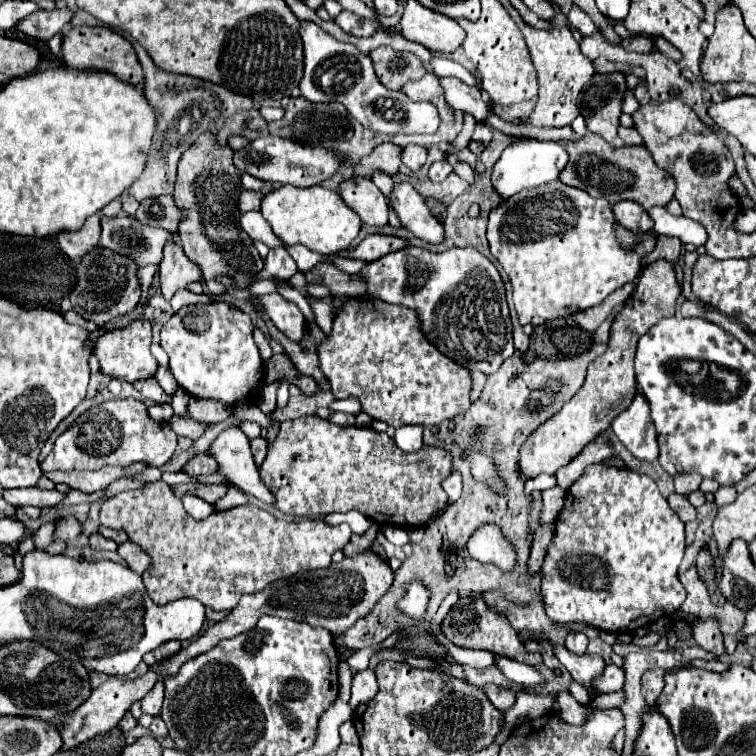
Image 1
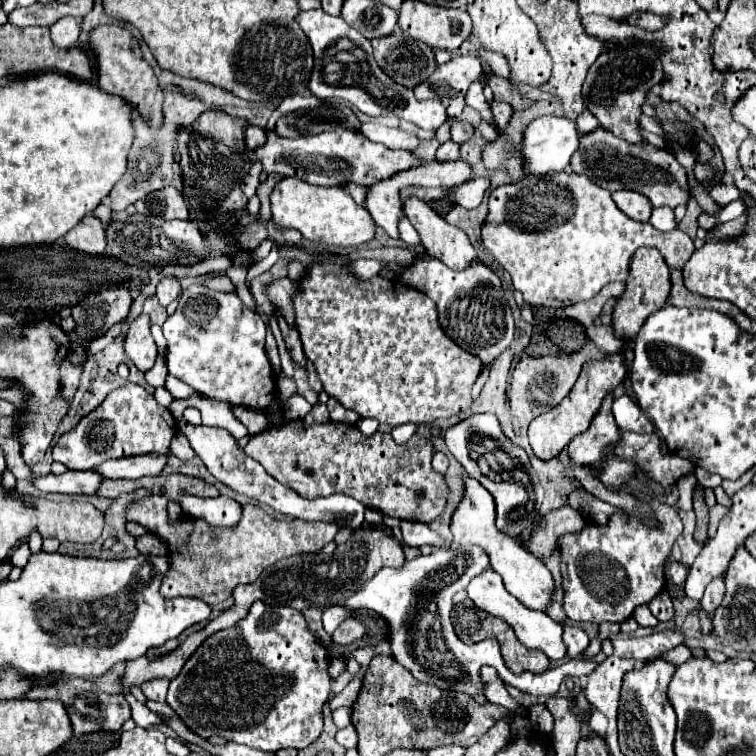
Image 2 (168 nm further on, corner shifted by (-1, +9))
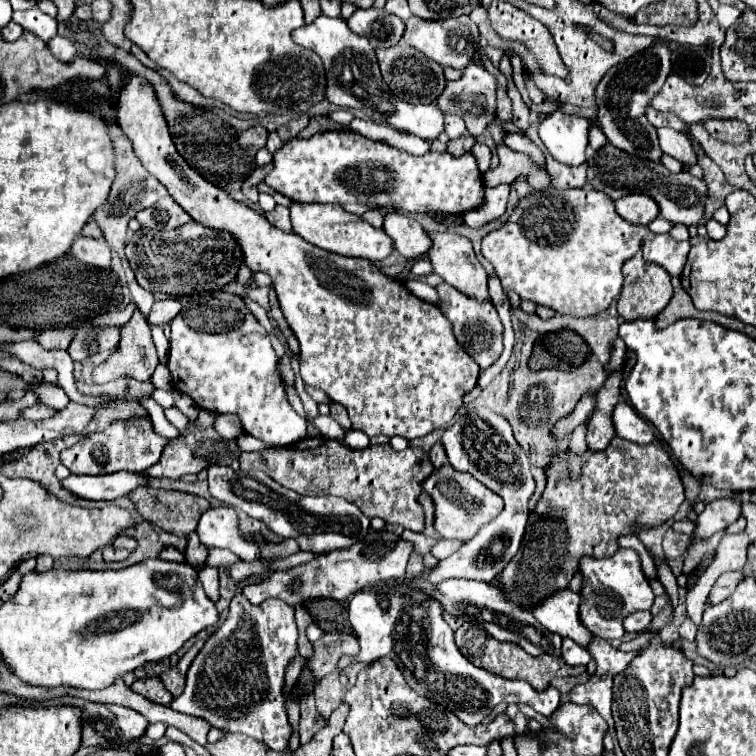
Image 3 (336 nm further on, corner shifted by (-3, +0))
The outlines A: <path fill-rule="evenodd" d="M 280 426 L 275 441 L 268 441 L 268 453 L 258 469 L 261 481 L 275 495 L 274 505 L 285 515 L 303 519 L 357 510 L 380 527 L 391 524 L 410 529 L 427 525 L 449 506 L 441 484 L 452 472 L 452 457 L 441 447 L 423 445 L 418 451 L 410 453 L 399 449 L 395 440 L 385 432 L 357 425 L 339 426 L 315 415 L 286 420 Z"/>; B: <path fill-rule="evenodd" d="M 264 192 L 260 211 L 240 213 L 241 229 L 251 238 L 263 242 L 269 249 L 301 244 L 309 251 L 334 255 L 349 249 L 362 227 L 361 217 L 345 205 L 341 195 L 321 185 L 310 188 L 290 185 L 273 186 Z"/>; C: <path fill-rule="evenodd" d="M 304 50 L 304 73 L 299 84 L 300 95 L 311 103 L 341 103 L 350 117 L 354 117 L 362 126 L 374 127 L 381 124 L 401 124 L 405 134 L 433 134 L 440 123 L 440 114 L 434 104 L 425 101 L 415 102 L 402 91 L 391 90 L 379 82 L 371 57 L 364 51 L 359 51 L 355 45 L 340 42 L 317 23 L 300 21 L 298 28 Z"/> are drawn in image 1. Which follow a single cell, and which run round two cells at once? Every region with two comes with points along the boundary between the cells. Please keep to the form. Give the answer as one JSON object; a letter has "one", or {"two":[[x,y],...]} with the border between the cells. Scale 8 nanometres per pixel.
{"A":"one","B":{"two":[[260,210],[272,232],[284,246]]},"C":"one"}

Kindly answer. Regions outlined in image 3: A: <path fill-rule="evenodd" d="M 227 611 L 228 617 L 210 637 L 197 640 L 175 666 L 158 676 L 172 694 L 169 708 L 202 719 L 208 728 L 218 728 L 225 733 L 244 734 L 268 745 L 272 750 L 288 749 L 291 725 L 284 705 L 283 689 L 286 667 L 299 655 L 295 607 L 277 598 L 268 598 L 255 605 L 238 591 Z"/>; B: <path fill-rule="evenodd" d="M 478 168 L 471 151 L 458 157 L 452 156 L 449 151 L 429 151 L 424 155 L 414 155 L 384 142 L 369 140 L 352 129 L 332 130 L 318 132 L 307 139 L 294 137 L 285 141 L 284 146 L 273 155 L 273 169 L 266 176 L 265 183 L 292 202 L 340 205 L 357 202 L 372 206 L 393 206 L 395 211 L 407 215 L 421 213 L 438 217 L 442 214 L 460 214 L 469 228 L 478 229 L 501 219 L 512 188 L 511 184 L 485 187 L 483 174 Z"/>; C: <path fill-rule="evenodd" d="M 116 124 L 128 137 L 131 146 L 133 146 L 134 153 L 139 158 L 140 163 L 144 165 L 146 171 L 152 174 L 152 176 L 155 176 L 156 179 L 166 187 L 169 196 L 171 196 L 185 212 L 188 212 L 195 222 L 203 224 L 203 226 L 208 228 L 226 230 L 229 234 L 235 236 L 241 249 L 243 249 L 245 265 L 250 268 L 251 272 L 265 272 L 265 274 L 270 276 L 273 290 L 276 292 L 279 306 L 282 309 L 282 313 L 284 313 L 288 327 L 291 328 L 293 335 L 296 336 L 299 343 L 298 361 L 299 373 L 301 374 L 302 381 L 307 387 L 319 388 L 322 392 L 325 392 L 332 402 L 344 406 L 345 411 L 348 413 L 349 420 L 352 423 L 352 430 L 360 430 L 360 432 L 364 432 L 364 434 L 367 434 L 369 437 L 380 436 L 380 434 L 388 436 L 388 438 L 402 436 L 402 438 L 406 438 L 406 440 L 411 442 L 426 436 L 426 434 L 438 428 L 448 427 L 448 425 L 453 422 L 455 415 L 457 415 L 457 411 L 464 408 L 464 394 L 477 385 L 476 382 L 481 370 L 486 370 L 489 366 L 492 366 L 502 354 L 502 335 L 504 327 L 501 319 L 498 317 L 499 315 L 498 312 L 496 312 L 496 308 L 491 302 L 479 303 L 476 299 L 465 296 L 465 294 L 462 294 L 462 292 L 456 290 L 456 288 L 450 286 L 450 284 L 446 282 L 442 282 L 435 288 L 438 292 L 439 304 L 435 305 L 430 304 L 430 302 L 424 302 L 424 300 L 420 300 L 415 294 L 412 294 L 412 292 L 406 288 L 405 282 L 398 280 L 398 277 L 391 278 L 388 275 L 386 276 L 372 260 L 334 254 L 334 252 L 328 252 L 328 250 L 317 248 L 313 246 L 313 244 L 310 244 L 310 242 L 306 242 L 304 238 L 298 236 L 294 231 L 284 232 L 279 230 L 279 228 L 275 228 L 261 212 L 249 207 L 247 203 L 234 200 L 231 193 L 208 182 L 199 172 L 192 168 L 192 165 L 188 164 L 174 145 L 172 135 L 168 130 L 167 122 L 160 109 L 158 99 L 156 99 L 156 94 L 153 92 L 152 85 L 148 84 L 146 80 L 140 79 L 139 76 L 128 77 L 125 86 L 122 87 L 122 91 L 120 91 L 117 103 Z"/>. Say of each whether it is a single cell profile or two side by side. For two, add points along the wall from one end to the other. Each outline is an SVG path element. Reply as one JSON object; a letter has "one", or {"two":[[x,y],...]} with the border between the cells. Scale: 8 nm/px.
{"A":{"two":[[205,639],[187,667],[183,690],[173,697]]},"B":{"two":[[485,187],[481,204],[476,209],[465,211],[462,214]]},"C":{"two":[[436,305],[450,322],[455,340],[481,369]]}}

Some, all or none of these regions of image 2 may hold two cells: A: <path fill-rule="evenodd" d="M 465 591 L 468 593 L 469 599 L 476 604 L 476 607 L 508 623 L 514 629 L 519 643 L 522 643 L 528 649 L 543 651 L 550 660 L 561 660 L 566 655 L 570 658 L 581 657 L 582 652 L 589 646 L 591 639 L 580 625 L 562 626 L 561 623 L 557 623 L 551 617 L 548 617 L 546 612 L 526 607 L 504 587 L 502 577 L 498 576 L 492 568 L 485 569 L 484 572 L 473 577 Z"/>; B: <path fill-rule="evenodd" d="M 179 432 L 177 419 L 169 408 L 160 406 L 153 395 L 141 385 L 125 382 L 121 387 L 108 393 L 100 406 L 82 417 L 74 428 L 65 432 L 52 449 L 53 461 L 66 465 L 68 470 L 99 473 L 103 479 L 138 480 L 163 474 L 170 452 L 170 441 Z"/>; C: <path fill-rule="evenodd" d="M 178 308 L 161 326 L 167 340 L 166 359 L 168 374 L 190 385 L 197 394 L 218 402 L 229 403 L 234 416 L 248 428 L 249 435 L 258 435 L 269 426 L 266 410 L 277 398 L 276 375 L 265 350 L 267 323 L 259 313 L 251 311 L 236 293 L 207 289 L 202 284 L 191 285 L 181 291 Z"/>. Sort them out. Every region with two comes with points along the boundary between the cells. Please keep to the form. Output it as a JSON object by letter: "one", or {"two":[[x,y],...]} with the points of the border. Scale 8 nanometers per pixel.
{"A":{"two":[[563,626],[562,640],[567,654]]},"B":{"two":[[167,455],[145,453],[110,458],[91,469]]},"C":{"two":[[231,406],[250,406],[265,411]]}}

